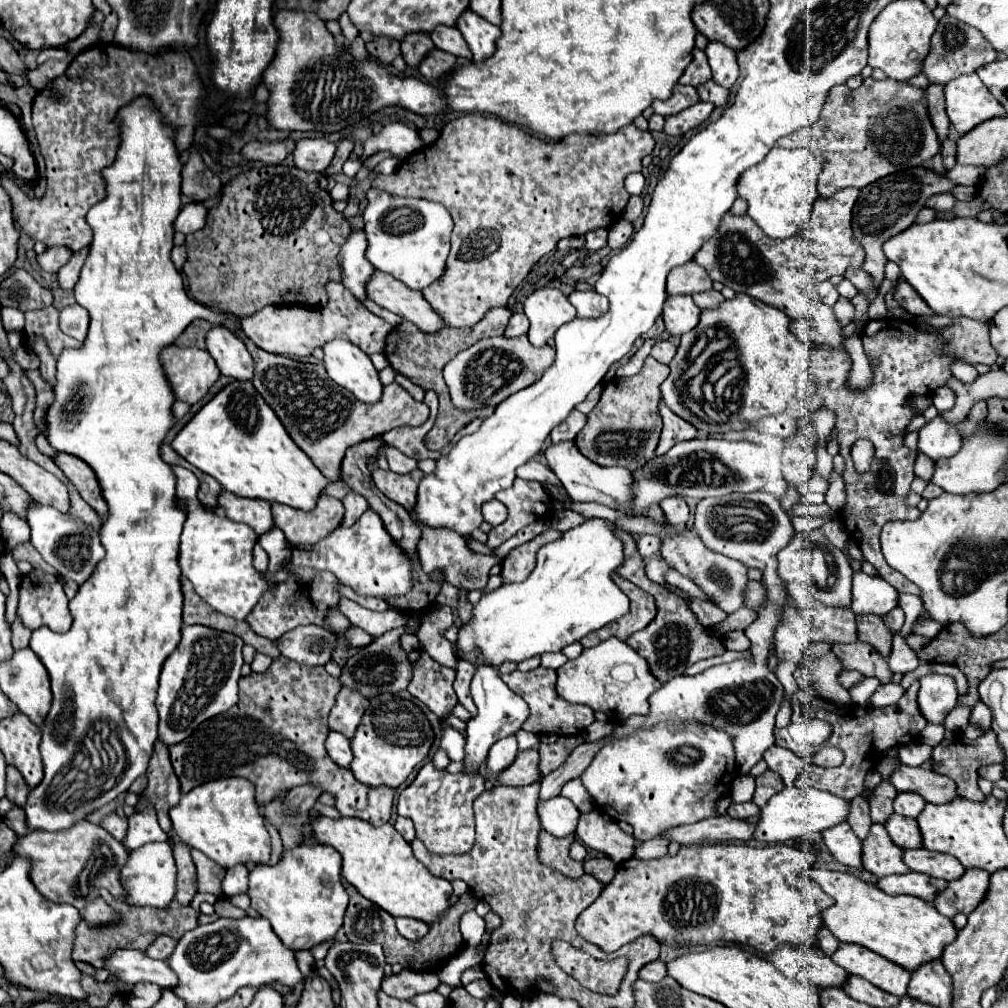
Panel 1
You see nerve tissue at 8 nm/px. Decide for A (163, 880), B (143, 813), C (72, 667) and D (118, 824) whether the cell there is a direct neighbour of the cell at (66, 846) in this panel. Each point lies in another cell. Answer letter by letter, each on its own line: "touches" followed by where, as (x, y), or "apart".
A: touches (121, 880)
B: touches (125, 847)
C: touches (57, 830)
D: touches (110, 833)

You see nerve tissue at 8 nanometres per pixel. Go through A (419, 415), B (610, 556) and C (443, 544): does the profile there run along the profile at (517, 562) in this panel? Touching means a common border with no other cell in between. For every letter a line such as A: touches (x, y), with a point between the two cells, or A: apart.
A: apart
B: touches (535, 561)
C: touches (525, 542)

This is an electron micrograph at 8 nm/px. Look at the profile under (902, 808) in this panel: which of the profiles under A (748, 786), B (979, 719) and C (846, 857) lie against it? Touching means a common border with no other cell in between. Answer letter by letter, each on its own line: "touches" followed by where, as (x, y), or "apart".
A: apart
B: apart
C: apart

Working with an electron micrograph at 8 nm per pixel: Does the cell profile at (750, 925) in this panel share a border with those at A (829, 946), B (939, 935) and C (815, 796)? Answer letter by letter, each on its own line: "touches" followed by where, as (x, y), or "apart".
A: touches (816, 933)
B: touches (822, 890)
C: touches (764, 843)

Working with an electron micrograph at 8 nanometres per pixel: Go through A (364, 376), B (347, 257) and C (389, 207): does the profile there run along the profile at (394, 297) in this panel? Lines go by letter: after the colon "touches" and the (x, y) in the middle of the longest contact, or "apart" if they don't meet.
A: apart
B: touches (369, 282)
C: touches (398, 280)

